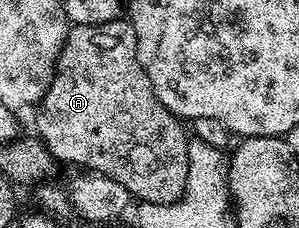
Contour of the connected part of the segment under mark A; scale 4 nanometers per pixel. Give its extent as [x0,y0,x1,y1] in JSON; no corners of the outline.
[35,19,189,205]

